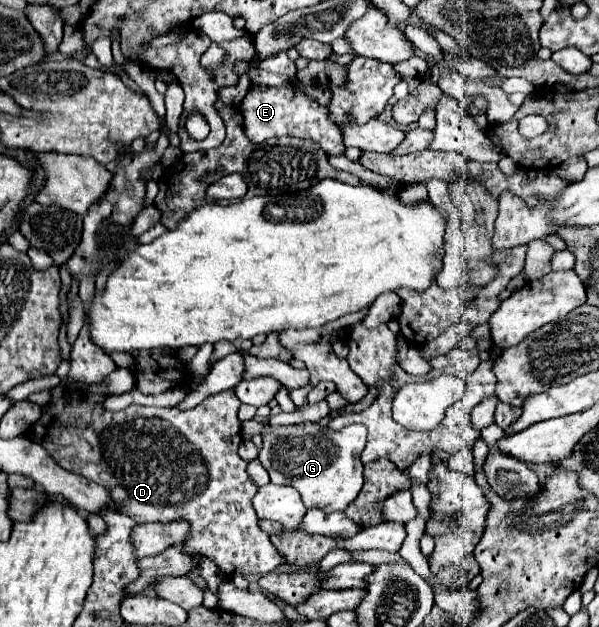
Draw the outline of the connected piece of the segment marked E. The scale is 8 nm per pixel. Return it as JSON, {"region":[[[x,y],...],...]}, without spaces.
{"region":[[[251,87],[241,103],[241,113],[245,119],[245,133],[253,143],[263,143],[269,137],[283,137],[283,135],[291,135],[291,137],[299,137],[299,139],[313,139],[317,141],[325,153],[329,155],[341,155],[345,153],[345,143],[343,143],[343,135],[341,129],[337,125],[333,125],[327,119],[327,109],[317,105],[315,101],[309,101],[309,97],[305,97],[303,91],[299,91],[297,87],[293,87],[295,95],[289,95],[291,87],[269,87],[265,91]]]}

